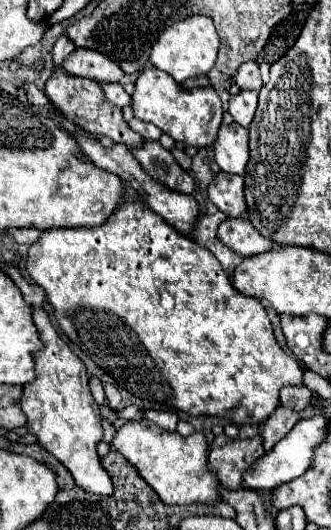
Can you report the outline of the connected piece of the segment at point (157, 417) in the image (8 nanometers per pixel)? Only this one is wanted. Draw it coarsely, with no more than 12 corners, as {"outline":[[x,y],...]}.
{"outline":[[146,412],[150,422],[162,422],[168,432],[176,430],[176,412]]}

